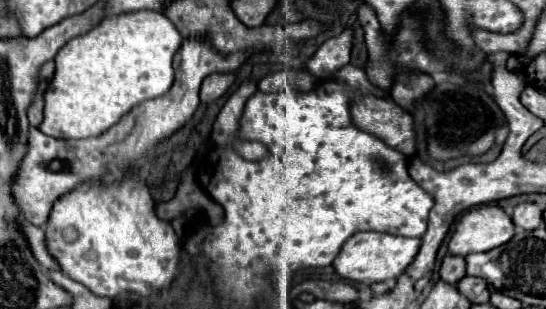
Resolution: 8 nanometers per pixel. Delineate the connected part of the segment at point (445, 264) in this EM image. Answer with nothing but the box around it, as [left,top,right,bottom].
[440,256,464,284]

